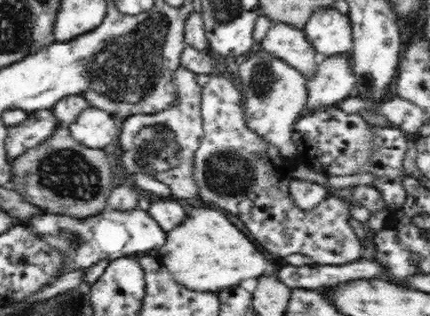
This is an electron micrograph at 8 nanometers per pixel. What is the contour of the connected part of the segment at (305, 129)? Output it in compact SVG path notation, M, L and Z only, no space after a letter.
M339 107L320 113L304 113L294 124L292 143L296 147L296 153L302 158L303 164L312 172L323 174L326 177L372 175L374 177L372 187L378 190L386 208L392 214L396 214L402 208L406 198L400 182L404 176L402 160L406 156L408 143L410 143L409 134L398 126L374 126L362 117L358 113L343 112Z

